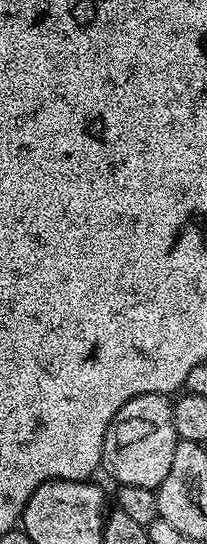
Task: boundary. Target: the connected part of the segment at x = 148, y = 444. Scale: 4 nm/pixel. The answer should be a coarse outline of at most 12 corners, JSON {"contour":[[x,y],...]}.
{"contour":[[134,397],[110,421],[102,471],[159,488],[177,445],[173,400]]}

